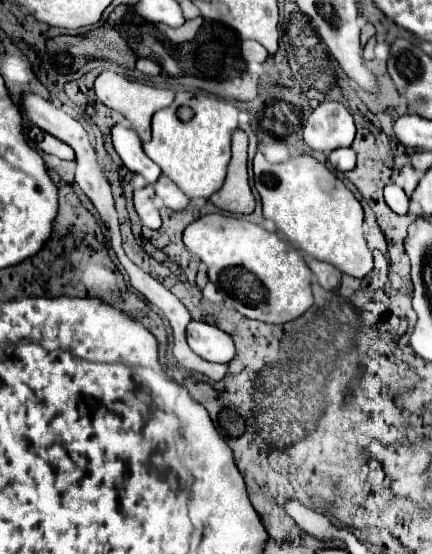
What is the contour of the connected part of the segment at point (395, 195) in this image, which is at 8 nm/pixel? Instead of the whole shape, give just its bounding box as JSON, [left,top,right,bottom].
[385,184,409,214]

